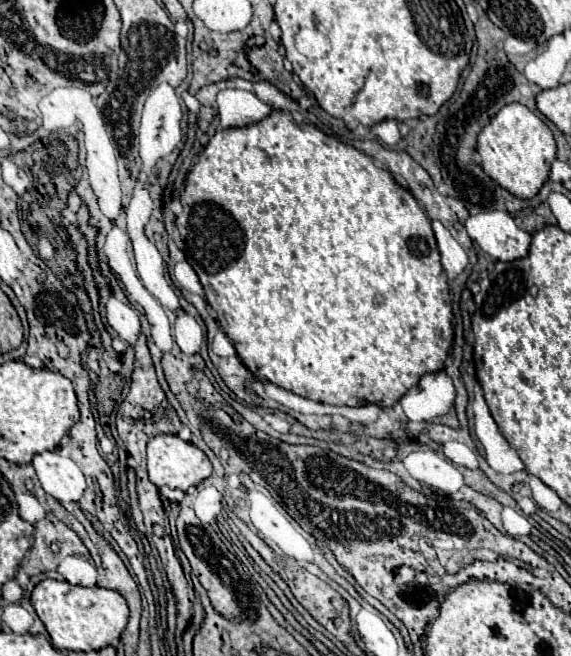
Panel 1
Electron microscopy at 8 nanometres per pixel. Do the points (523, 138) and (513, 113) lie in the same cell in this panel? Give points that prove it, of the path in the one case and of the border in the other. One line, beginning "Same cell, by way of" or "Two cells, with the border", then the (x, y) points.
Same cell, by way of (516, 137)

